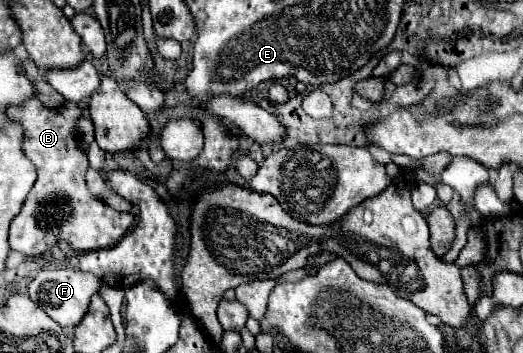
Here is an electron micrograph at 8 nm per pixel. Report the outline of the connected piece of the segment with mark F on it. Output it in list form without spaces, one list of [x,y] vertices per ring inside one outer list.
[[[43,269],[31,283],[29,283],[29,297],[61,327],[77,327],[85,313],[89,311],[91,297],[99,291],[101,281],[91,277],[91,273],[73,271],[73,269]]]

